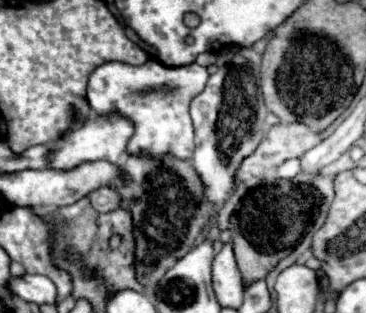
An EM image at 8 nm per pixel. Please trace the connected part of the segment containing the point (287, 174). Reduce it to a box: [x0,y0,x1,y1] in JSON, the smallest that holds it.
[278,158,300,180]

